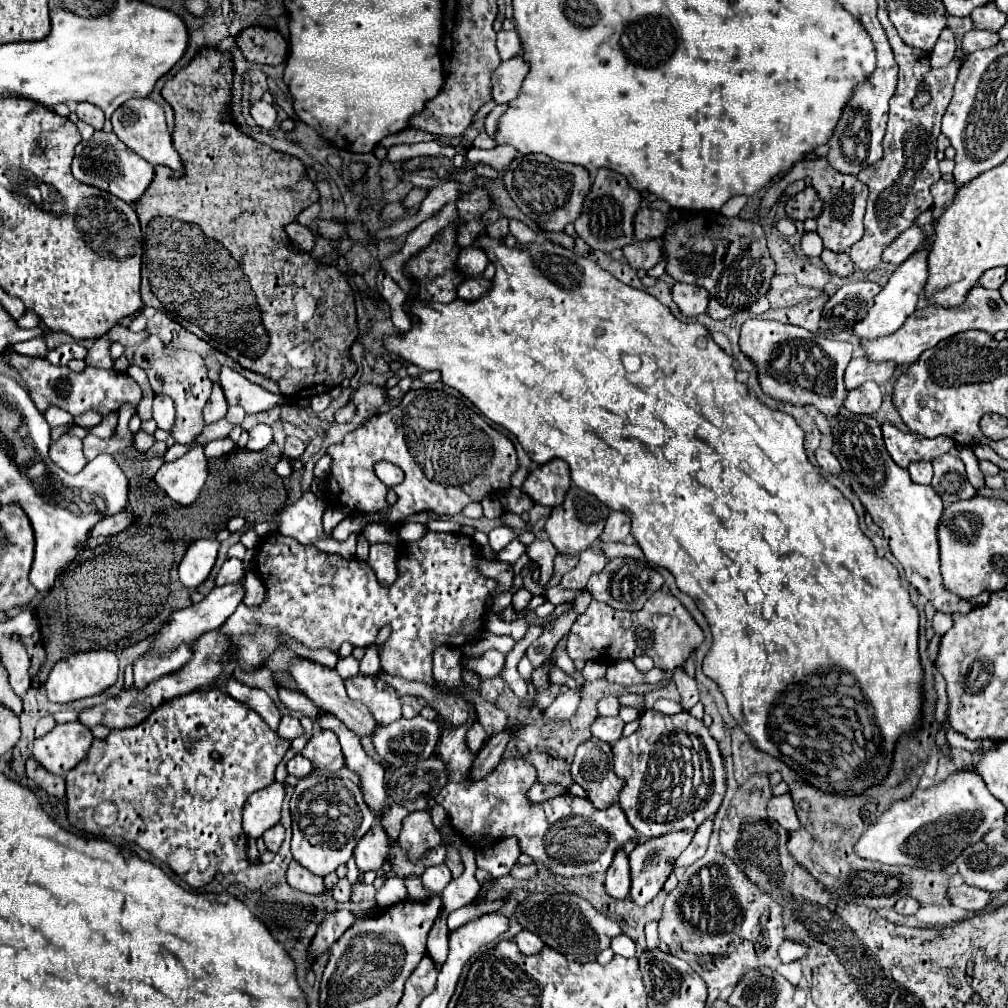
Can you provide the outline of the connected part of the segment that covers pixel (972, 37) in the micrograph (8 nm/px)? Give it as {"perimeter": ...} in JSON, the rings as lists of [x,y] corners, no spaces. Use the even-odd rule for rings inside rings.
{"perimeter":[[[970,29],[964,37],[962,37],[962,55],[970,55],[978,49],[988,49],[994,47],[1000,41],[1000,35],[994,31],[980,31],[980,29]]]}

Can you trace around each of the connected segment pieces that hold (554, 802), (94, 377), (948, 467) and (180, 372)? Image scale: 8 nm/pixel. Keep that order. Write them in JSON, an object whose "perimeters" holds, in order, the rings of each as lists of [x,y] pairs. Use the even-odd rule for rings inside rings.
{"perimeters":[[[[470,715],[470,719],[460,727],[442,721],[442,735],[434,747],[434,755],[444,761],[448,771],[448,783],[436,795],[436,803],[446,809],[452,827],[460,835],[466,835],[476,849],[488,847],[498,839],[516,837],[520,851],[530,855],[534,863],[542,863],[554,875],[586,877],[604,873],[612,863],[616,845],[636,839],[636,833],[632,833],[632,827],[618,803],[602,811],[588,799],[580,799],[570,793],[542,803],[530,801],[528,791],[538,781],[538,773],[524,757],[502,759],[496,769],[480,781],[468,779],[470,767],[478,757],[478,753],[472,753],[466,745],[466,733],[472,723],[474,715]]],[[[8,345],[2,355],[6,355],[8,363],[20,373],[40,413],[44,413],[48,407],[60,407],[68,411],[72,417],[86,413],[86,411],[96,411],[102,417],[106,417],[108,413],[118,413],[120,405],[138,403],[142,399],[142,389],[138,387],[138,383],[128,373],[122,373],[116,369],[86,367],[84,373],[74,373],[66,365],[52,365],[40,357],[28,357],[28,355],[14,353],[12,345]]],[[[946,453],[942,457],[936,457],[932,465],[934,465],[932,487],[942,497],[944,505],[976,495],[976,489],[970,485],[960,457]]],[[[150,335],[142,341],[134,353],[134,363],[148,373],[150,385],[154,393],[164,393],[174,399],[176,403],[176,429],[172,429],[172,437],[178,443],[192,443],[194,437],[204,429],[202,407],[206,405],[212,393],[212,379],[208,377],[208,369],[204,357],[194,351],[178,349],[174,355],[166,353],[166,345],[158,335]]]]}

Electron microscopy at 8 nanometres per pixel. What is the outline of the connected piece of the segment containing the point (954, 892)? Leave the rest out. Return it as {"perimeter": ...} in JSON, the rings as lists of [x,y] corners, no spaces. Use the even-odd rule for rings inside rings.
{"perimeter":[[[958,885],[958,887],[948,887],[946,891],[946,897],[950,899],[952,905],[958,905],[966,911],[982,911],[990,901],[992,901],[992,895],[986,893],[986,891],[980,891],[976,887],[970,887],[970,885]]]}

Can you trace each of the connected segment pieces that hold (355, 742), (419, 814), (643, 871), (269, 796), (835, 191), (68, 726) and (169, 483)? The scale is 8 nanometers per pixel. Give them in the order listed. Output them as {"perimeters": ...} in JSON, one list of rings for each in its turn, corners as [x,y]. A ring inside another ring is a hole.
{"perimeters":[[[[326,713],[316,723],[320,725],[320,729],[330,729],[336,733],[344,753],[344,765],[360,777],[360,791],[364,795],[364,801],[368,803],[376,819],[380,819],[388,809],[388,789],[384,783],[386,769],[366,755],[360,737],[356,737],[356,733],[350,731],[338,717]]],[[[428,803],[426,809],[408,813],[402,821],[402,833],[400,833],[398,843],[408,851],[412,861],[420,859],[424,851],[428,851],[428,849],[432,849],[440,843],[442,835],[432,825],[432,819],[430,819],[430,813],[428,813],[428,809],[432,805],[434,803]]],[[[672,831],[660,837],[652,837],[652,839],[644,839],[644,843],[640,841],[636,845],[636,849],[628,855],[630,859],[630,877],[632,877],[632,889],[630,889],[630,897],[636,905],[644,907],[646,903],[650,903],[662,889],[664,881],[668,879],[668,875],[672,873],[674,861],[680,857],[680,853],[690,845],[692,841],[692,831]]],[[[272,783],[260,791],[254,791],[246,805],[244,805],[244,833],[252,839],[258,839],[274,827],[280,821],[280,809],[284,801],[284,785],[282,783]]],[[[802,159],[798,161],[788,173],[808,173],[814,179],[814,189],[824,201],[822,215],[816,217],[818,223],[818,235],[824,241],[826,249],[832,249],[836,253],[848,253],[848,249],[864,235],[864,209],[866,209],[866,199],[868,199],[868,185],[862,183],[856,175],[846,175],[838,173],[832,169],[832,165],[824,159]]],[[[80,721],[74,723],[64,723],[64,725],[56,725],[48,735],[40,737],[34,741],[34,759],[40,761],[44,765],[44,769],[48,769],[54,775],[66,775],[70,769],[74,769],[84,755],[88,753],[90,745],[92,745],[92,733],[88,727],[84,727]]],[[[196,445],[186,455],[172,463],[164,463],[154,481],[160,489],[168,493],[168,497],[180,505],[190,505],[200,495],[206,479],[208,479],[208,457],[204,449]]]]}

